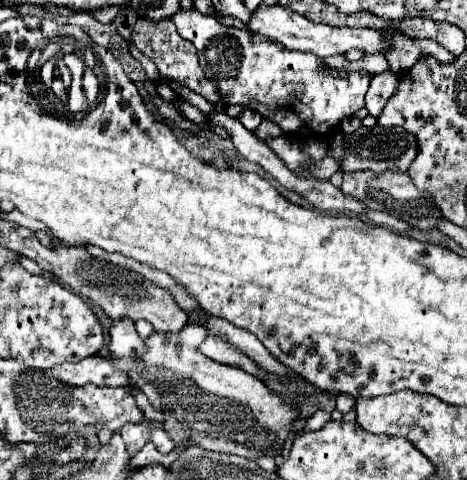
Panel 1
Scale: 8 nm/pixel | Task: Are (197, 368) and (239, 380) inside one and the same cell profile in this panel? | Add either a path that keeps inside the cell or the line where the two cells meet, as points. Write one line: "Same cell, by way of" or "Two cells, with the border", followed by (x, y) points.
Same cell, by way of (218, 372)

